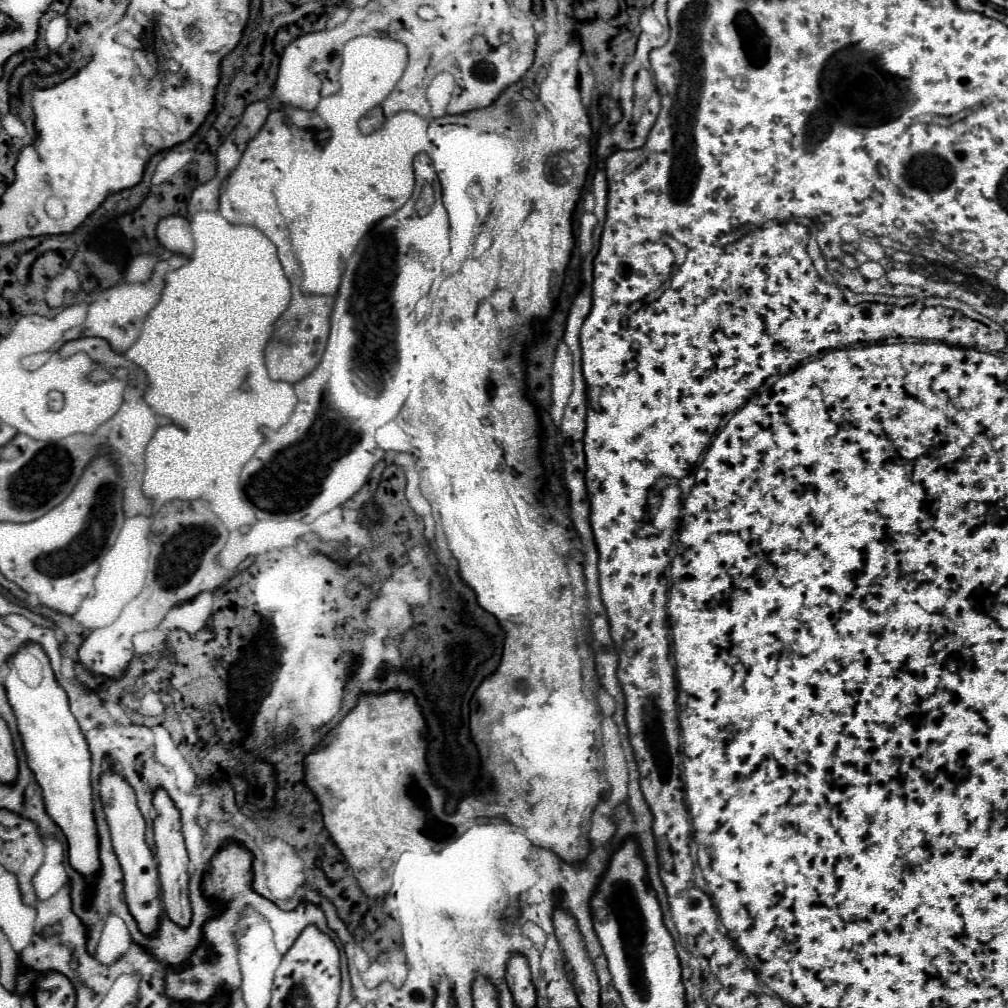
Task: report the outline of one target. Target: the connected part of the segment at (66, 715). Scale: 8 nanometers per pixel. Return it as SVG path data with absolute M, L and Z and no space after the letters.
M27 645L25 651L29 651L41 661L43 679L39 687L29 687L19 679L15 667L11 667L5 679L7 697L17 717L19 733L27 753L27 765L35 773L35 779L43 791L45 811L57 823L57 827L63 831L67 839L69 865L87 879L89 887L93 887L93 879L99 873L99 833L95 829L95 817L93 817L89 747L75 717L69 711L67 693L55 681L47 655L39 645Z

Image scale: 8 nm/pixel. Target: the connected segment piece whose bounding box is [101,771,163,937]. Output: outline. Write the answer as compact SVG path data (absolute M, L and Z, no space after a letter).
M107 771L101 777L101 801L103 801L105 815L107 815L109 831L111 831L113 849L115 849L115 855L123 869L123 891L127 897L129 913L135 917L139 931L147 933L147 937L151 937L151 933L157 933L157 929L159 929L163 909L161 909L161 897L159 897L157 863L153 861L153 853L145 843L145 821L137 809L135 793L123 777Z

